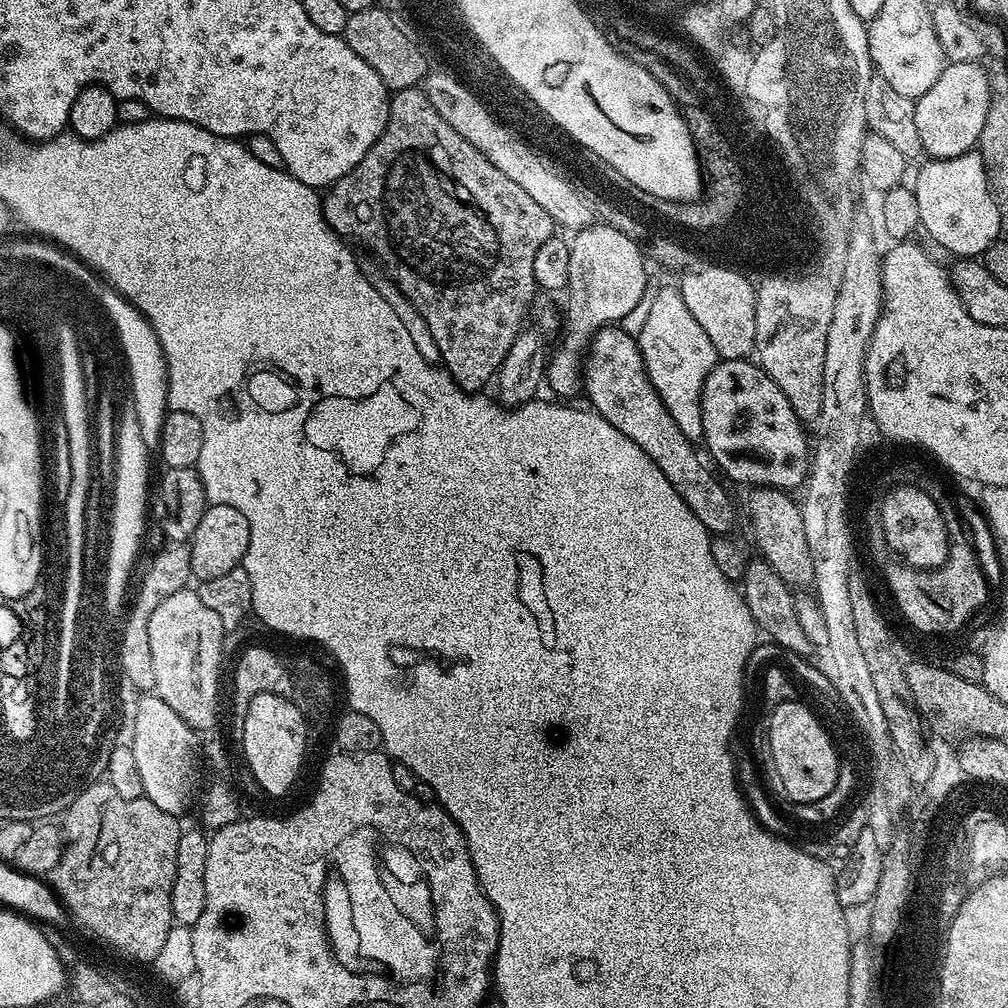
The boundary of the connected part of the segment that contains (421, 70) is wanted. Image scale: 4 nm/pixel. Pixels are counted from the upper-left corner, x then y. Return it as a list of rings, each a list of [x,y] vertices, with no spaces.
[[[373,6],[351,13],[343,38],[350,50],[354,50],[354,54],[358,54],[358,58],[362,58],[362,62],[366,62],[366,66],[370,66],[370,70],[374,70],[374,74],[378,74],[378,78],[382,78],[382,82],[393,93],[417,87],[428,75],[430,63],[423,56],[425,53],[421,46],[409,43],[393,28],[392,13],[387,7]]]

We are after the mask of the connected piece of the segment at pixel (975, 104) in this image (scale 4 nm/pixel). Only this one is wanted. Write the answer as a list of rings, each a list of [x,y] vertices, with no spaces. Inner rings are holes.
[[[980,62],[945,63],[942,74],[938,74],[938,82],[934,82],[926,94],[915,97],[915,101],[914,122],[918,125],[918,138],[922,138],[924,152],[933,160],[958,158],[979,145],[982,126],[986,126],[986,110],[990,106],[988,69]]]

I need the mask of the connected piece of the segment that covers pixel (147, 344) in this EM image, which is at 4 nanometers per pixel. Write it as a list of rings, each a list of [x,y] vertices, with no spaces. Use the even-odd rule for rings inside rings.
[[[113,288],[107,291],[106,296],[107,302],[103,313],[114,326],[128,377],[132,405],[138,416],[142,442],[150,452],[154,452],[160,447],[163,422],[169,411],[168,365],[165,362],[164,351],[161,343],[158,342],[157,332],[153,330],[136,305],[130,303]]]

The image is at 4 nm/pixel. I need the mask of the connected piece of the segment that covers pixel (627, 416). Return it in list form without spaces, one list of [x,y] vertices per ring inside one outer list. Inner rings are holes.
[[[609,326],[601,328],[592,337],[582,373],[582,388],[586,396],[588,392],[587,403],[599,416],[606,418],[610,426],[626,434],[626,438],[632,442],[638,442],[638,446],[650,454],[650,458],[662,470],[662,474],[670,478],[670,484],[678,490],[686,506],[694,510],[694,516],[698,522],[702,522],[702,526],[706,526],[708,532],[731,533],[728,531],[736,524],[736,504],[731,494],[720,485],[721,477],[700,461],[694,441],[686,438],[686,434],[678,430],[674,418],[670,418],[658,390],[654,390],[650,382],[640,345],[633,333],[631,336],[623,332],[620,326]]]

